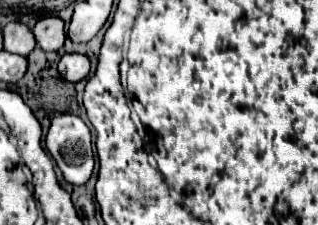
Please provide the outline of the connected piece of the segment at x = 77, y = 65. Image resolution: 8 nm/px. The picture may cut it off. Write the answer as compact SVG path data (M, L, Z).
M64 53L58 63L58 71L66 81L78 83L90 73L90 59L80 53Z

